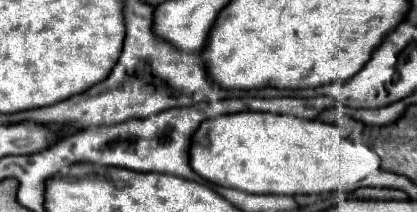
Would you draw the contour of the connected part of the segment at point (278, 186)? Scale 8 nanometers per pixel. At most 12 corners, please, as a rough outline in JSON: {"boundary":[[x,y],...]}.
{"boundary":[[237,112],[191,168],[249,194],[355,188],[379,156],[335,124]]}

